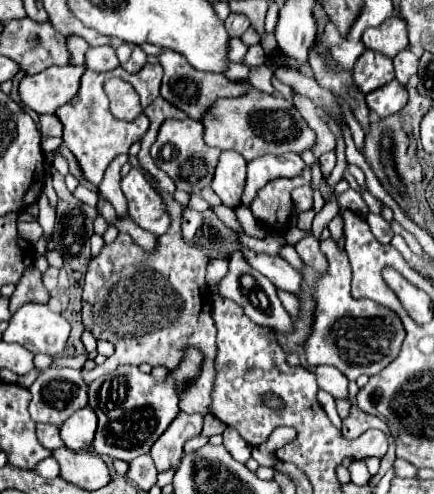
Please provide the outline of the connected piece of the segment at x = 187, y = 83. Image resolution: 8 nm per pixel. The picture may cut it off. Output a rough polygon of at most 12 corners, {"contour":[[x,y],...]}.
{"contour":[[161,50],[161,98],[199,120],[217,98],[241,96],[247,82],[193,70]]}

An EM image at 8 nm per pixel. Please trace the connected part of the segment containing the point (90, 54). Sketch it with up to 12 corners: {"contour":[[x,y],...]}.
{"contour":[[113,46],[87,50],[89,70],[109,72],[119,64]]}

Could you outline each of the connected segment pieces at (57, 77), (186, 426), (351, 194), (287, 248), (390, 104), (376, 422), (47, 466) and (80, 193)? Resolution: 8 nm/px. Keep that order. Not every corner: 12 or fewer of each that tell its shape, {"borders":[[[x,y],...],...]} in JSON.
{"borders":[[[51,66],[19,84],[21,102],[55,114],[77,94],[83,66]],[[181,412],[149,452],[157,472],[177,468],[203,416]],[[355,190],[339,194],[339,208],[366,216],[369,208]],[[283,244],[279,252],[293,268],[301,268],[301,258],[293,244]],[[397,80],[369,92],[367,106],[381,118],[407,102]],[[353,404],[343,420],[343,436],[361,436],[369,428],[389,431],[383,420]],[[53,457],[37,464],[43,478],[57,478],[60,468]],[[79,185],[73,196],[80,203],[95,207],[98,196]]]}

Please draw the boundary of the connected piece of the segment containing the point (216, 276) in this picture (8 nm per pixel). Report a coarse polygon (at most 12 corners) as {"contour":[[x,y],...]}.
{"contour":[[211,260],[207,266],[207,286],[221,282],[227,274],[225,260]]}

